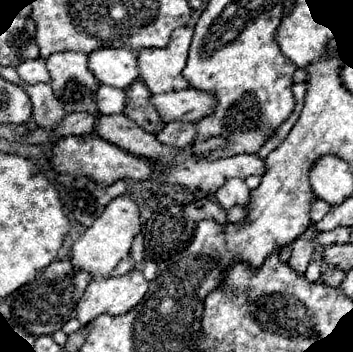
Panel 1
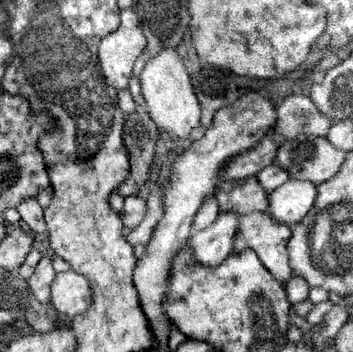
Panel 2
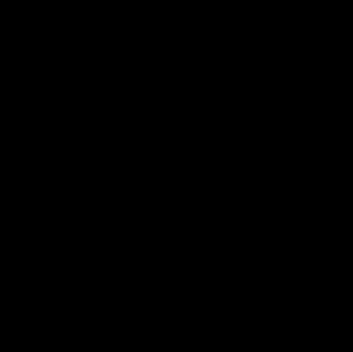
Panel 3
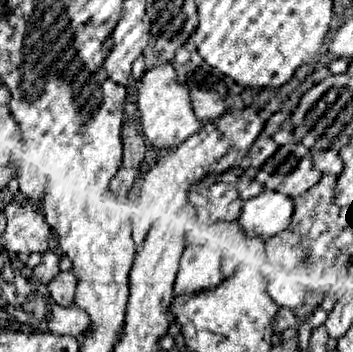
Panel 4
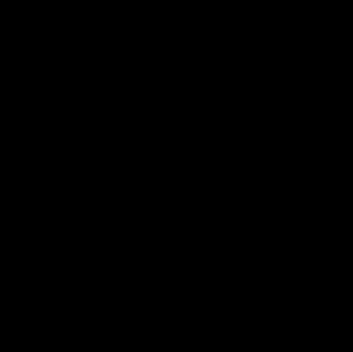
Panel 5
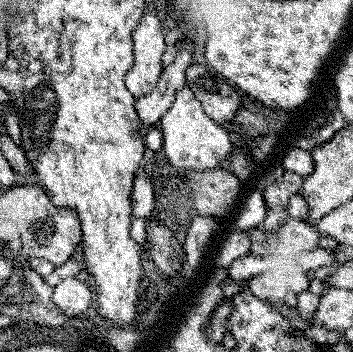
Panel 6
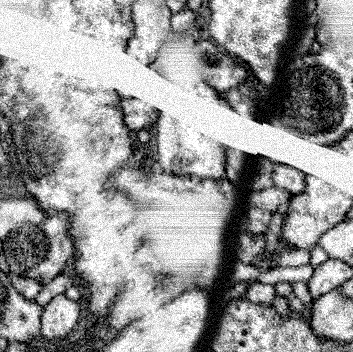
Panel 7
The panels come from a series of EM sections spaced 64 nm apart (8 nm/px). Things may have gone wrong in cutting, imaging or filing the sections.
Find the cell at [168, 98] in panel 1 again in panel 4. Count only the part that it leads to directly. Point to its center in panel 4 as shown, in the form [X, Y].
[201, 268]

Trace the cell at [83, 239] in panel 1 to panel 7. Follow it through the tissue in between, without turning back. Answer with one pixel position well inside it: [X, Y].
[187, 142]

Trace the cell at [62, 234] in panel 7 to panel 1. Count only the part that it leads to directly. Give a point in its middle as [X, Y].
[346, 255]

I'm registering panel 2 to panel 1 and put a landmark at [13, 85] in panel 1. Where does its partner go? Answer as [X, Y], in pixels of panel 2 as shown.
[350, 107]

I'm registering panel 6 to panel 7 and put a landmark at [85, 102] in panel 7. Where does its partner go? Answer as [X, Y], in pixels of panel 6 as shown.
[93, 98]

